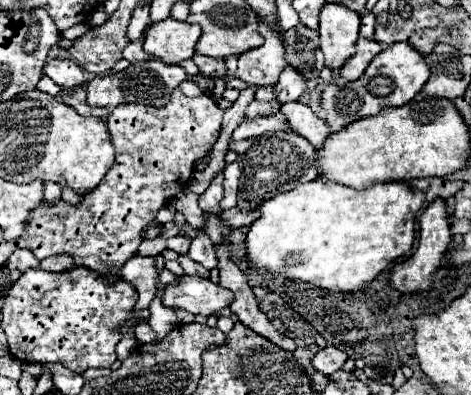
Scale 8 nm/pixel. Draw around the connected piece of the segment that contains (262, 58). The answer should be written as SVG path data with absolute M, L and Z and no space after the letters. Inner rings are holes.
M261 21L259 31L265 37L265 43L257 49L243 53L239 57L239 69L235 73L237 79L249 83L251 87L275 85L281 71L287 67L285 49L279 39L281 33L277 31L277 27Z

